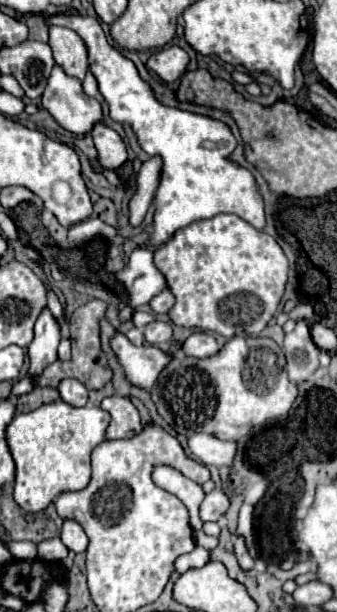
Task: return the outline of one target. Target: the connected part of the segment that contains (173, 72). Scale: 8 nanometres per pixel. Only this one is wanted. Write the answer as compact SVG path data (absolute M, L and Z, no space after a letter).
M176 45L172 47L164 47L160 51L156 51L150 59L148 59L148 67L164 81L164 83L174 83L176 79L180 79L188 67L188 53Z

